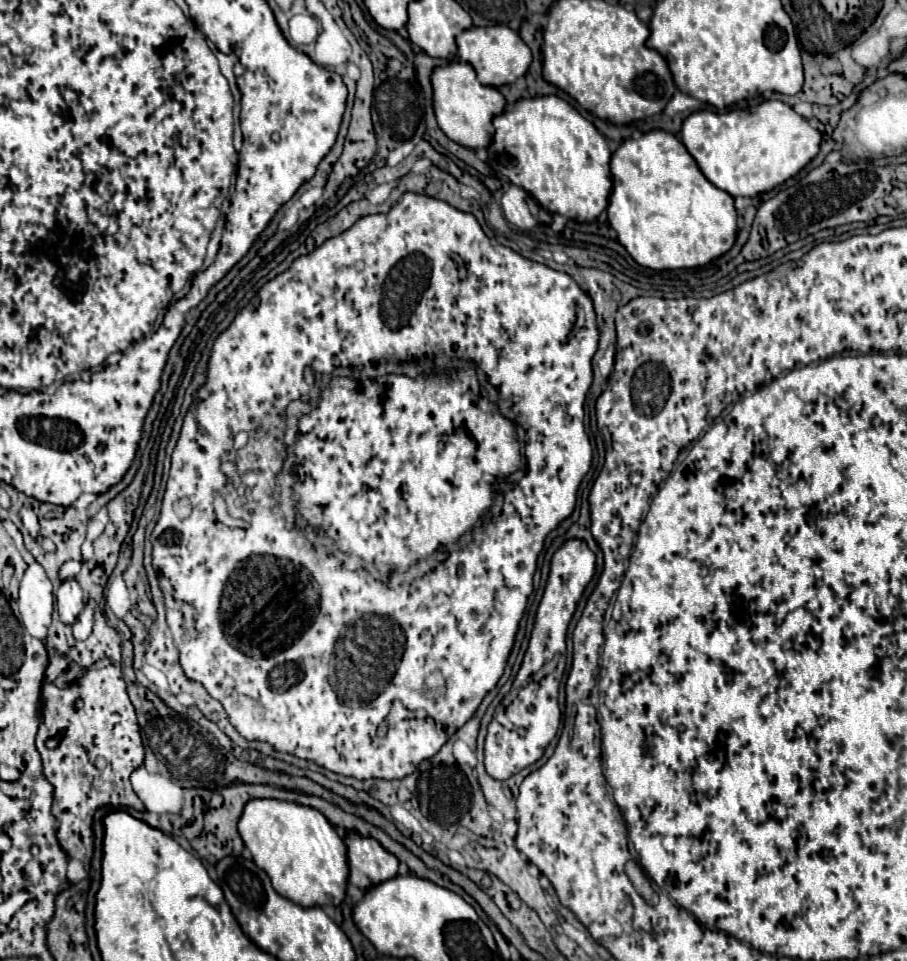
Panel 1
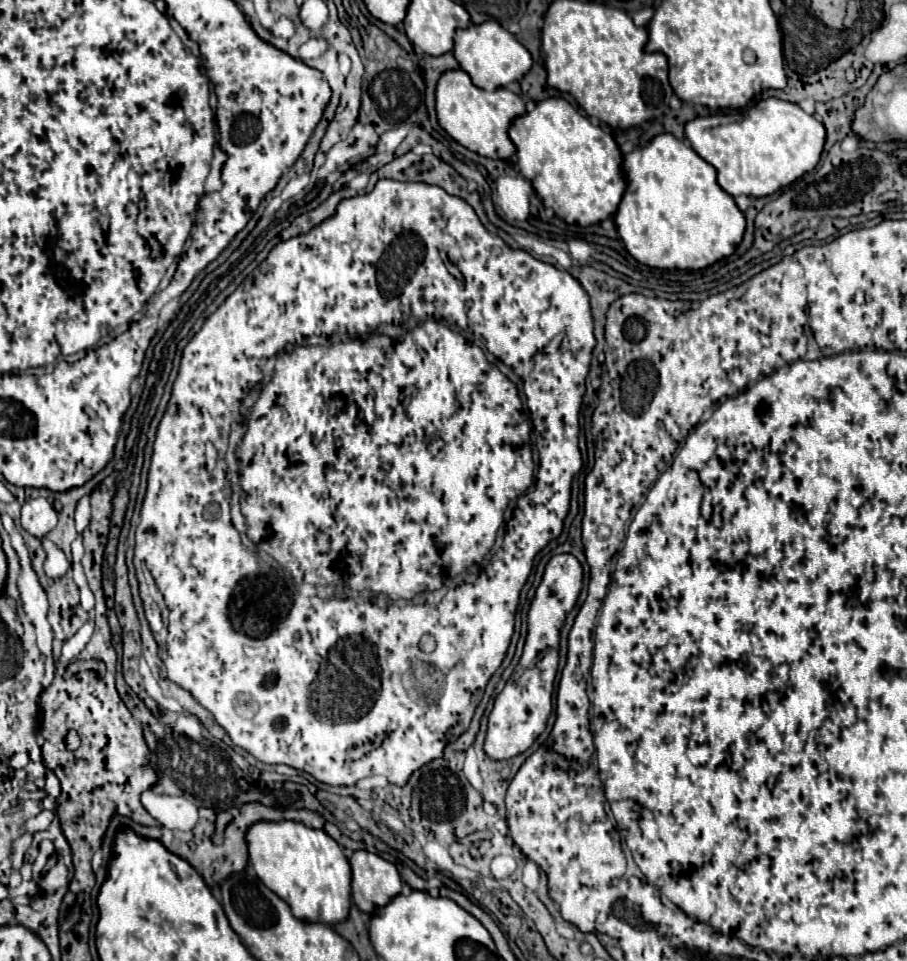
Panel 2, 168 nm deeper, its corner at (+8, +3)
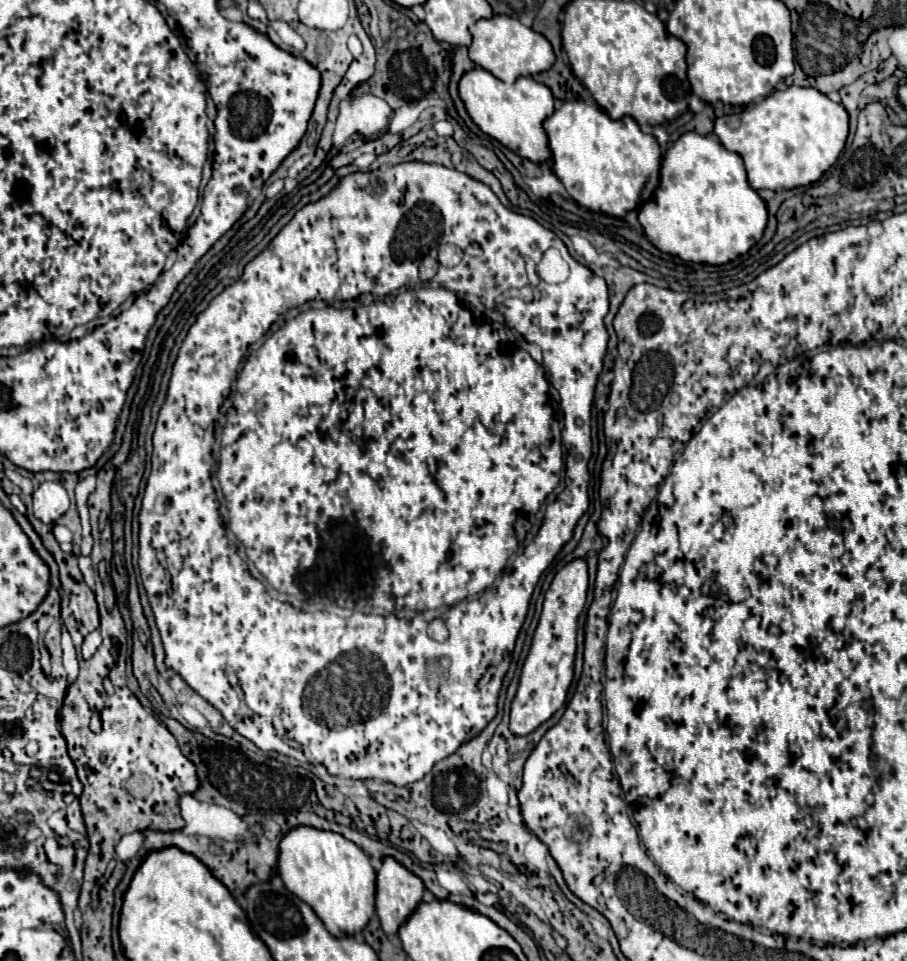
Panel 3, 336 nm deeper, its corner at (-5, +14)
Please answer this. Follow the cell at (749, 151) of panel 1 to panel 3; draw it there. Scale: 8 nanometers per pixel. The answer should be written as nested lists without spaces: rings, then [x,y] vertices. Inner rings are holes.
[[[790,86],[740,114],[716,118],[714,134],[726,150],[742,156],[754,190],[790,190],[816,182],[836,162],[848,136],[848,114],[816,88]]]

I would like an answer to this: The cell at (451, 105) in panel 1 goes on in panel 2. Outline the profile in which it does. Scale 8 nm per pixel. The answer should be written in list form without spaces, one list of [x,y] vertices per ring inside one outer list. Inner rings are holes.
[[[461,69],[447,71],[441,75],[437,83],[437,119],[439,125],[463,147],[489,157],[489,159],[511,159],[515,155],[515,145],[511,145],[511,137],[507,137],[507,129],[511,129],[511,121],[525,113],[525,101],[521,95],[511,89],[485,91],[471,83],[469,75]]]

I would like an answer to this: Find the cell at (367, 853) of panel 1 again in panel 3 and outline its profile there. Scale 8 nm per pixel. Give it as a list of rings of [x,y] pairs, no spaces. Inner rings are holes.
[[[382,858],[382,866],[376,876],[376,914],[382,922],[382,930],[394,936],[400,922],[412,914],[416,902],[422,900],[424,884],[396,858]]]

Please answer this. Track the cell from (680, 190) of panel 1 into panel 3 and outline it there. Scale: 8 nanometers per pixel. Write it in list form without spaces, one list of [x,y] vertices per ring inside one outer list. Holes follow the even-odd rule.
[[[686,132],[664,152],[660,182],[654,190],[652,200],[648,200],[638,210],[638,220],[644,228],[646,238],[658,250],[678,256],[684,262],[720,266],[748,252],[762,238],[762,232],[768,222],[768,212],[764,200],[758,196],[754,188],[750,188],[742,158],[736,152],[726,150],[714,136]]]

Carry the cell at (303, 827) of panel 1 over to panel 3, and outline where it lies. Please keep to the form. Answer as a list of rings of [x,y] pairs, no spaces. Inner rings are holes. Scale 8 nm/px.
[[[294,826],[282,838],[278,846],[278,874],[286,888],[300,900],[308,902],[316,916],[324,922],[332,936],[356,934],[360,932],[374,914],[374,884],[376,870],[370,866],[370,858],[354,842],[346,840],[342,834],[318,830],[314,826]]]

